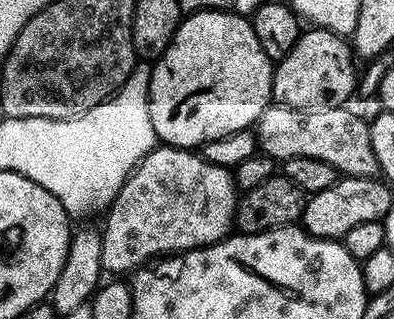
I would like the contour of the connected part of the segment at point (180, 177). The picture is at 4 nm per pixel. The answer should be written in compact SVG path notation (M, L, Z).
M156 146L124 182L115 201L106 209L107 221L101 224L101 262L110 272L130 274L136 268L154 261L160 254L190 252L192 248L208 248L232 235L235 223L237 189L232 169L213 166L198 151L170 146Z

